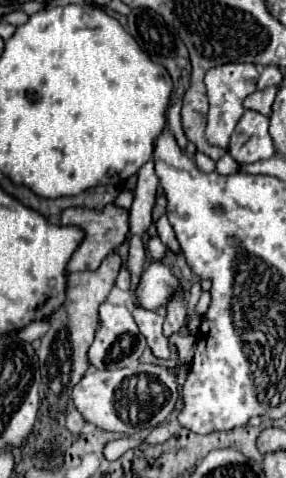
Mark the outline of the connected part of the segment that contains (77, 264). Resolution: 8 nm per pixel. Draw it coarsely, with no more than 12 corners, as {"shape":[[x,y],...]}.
{"shape":[[69,207],[61,225],[77,225],[85,239],[67,273],[97,269],[129,233],[129,211]]}

